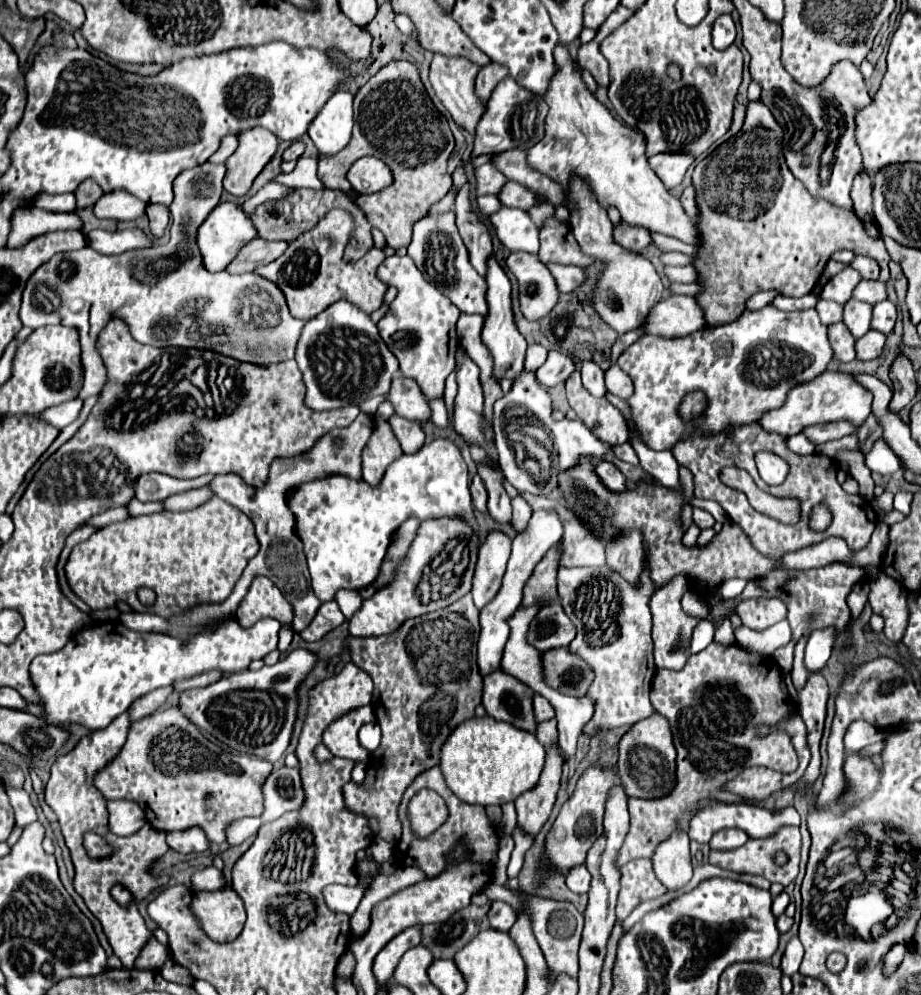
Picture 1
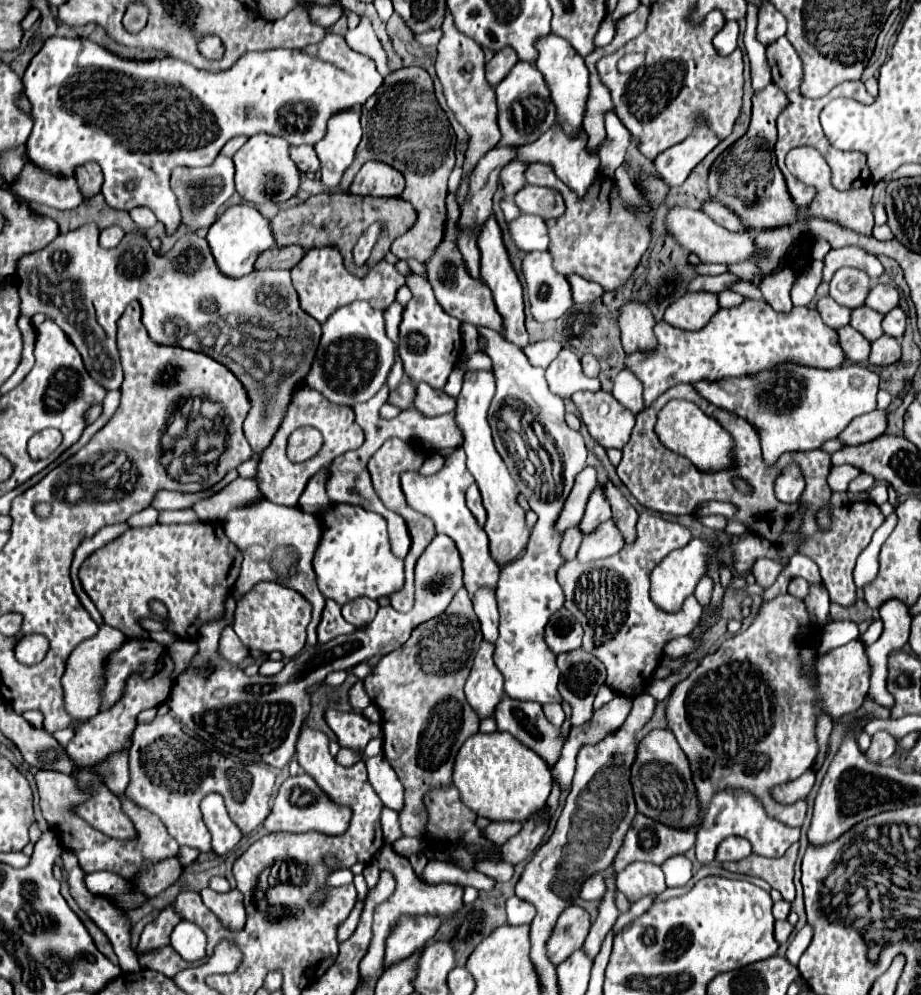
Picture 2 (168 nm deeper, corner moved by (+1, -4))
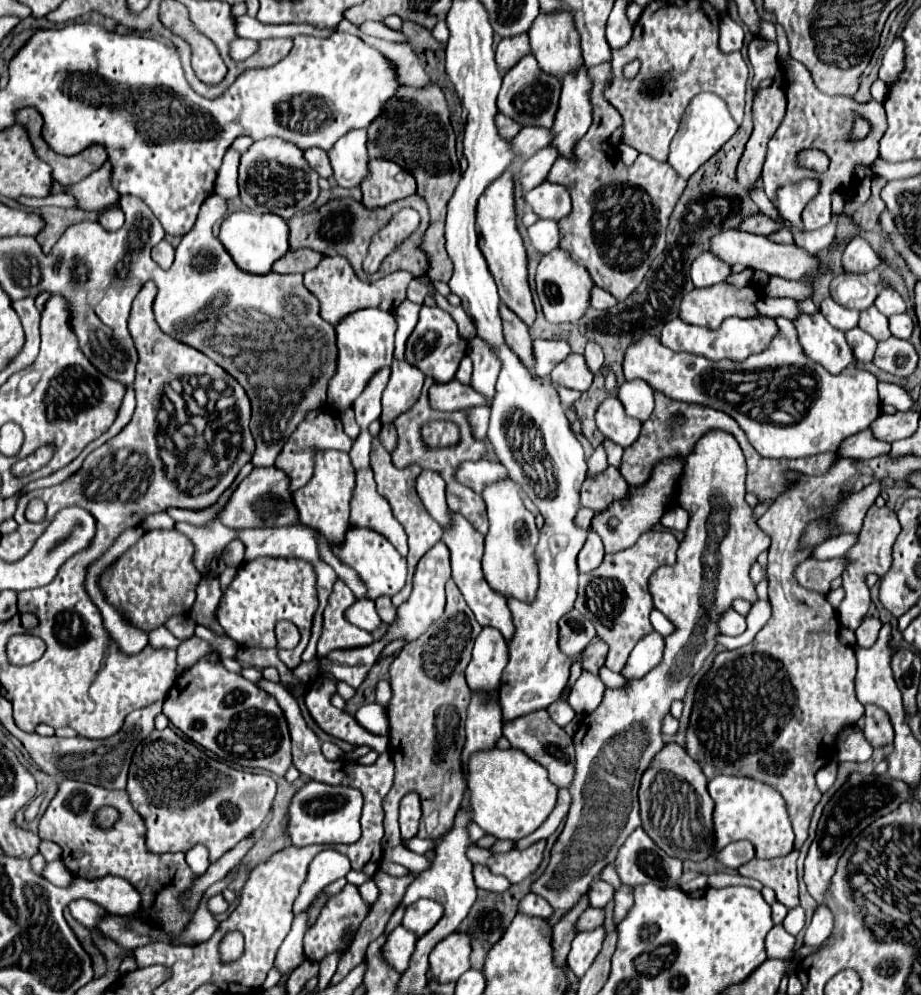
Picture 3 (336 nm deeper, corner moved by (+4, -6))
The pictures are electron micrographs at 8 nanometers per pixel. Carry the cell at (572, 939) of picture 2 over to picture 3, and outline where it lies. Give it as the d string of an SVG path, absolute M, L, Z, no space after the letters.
M589 907L577 921L577 929L579 931L591 931L591 929L597 929L603 925L603 919L605 919L605 911L603 909L593 909Z

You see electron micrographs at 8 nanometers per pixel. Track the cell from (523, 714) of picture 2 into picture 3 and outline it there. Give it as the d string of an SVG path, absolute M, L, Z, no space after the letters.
M533 711L529 715L523 715L521 719L513 719L509 723L503 725L503 735L509 739L513 749L521 749L525 755L529 755L531 759L535 759L537 763L541 763L547 771L549 771L549 779L551 783L555 783L557 787L565 787L569 789L571 781L573 781L573 739L557 725L553 723L553 719L549 717L549 713L543 711Z

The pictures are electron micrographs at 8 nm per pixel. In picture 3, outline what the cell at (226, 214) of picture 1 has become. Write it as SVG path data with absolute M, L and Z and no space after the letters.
M237 211L223 221L219 239L225 245L225 249L231 253L239 269L249 273L269 273L271 265L289 251L289 225L279 215L271 215L271 213L259 215L249 211Z

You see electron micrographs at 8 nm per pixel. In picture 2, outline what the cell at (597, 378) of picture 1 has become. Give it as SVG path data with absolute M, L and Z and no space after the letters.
M584 355L582 367L584 367L584 373L588 377L598 377L598 373L600 373L600 365L598 365L598 359L594 355Z

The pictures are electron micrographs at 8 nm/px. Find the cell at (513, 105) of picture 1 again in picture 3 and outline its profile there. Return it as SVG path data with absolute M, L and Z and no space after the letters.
M525 55L515 67L511 67L503 75L503 87L499 91L497 107L503 115L509 115L511 119L517 119L521 125L541 125L551 127L557 107L559 107L559 93L561 93L561 81L553 75L547 75L539 69L535 55Z

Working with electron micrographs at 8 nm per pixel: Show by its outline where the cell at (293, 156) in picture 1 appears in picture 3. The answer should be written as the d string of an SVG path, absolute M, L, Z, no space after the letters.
M307 149L305 151L305 159L309 161L309 165L321 177L331 177L333 175L333 169L331 169L331 163L329 163L329 157L327 157L327 151L323 151L323 149Z

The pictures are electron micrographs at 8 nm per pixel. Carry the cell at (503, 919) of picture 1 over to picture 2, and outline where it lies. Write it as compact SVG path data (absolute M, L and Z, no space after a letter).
M510 897L506 901L506 923L508 925L524 925L530 923L534 919L536 911L530 903L518 899L518 897Z

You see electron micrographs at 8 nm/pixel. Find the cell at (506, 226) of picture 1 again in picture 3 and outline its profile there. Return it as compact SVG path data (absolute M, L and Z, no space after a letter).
M541 219L535 225L531 225L527 231L529 231L529 239L537 247L537 251L549 253L549 251L559 247L561 235L559 235L557 221L553 221L553 219Z

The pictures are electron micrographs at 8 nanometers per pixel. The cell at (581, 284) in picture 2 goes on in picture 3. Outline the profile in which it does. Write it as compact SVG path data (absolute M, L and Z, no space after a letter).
M593 287L593 293L591 293L591 307L595 309L609 309L609 307L615 307L619 301L609 295L609 291L601 289L601 287Z

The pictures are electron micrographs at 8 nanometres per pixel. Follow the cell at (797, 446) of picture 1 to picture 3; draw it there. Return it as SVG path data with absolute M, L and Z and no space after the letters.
M867 427L865 431L845 439L839 447L839 457L849 457L849 459L873 459L873 457L881 457L889 453L891 443L881 441L873 435L871 427Z

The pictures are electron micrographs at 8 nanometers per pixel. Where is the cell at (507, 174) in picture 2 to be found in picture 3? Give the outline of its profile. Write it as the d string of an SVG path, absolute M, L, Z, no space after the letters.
M553 145L543 147L533 157L529 157L525 161L525 165L521 167L521 181L523 181L525 189L533 189L539 183L543 183L545 175L549 175L549 167L553 167L557 157L559 157L559 151Z

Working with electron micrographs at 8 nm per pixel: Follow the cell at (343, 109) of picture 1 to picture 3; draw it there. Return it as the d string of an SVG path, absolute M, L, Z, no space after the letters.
M355 129L341 137L329 151L335 179L341 187L359 187L369 175L367 131Z

